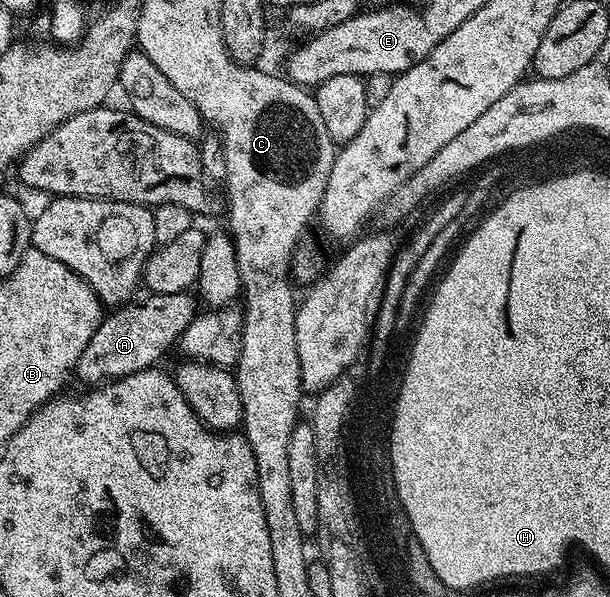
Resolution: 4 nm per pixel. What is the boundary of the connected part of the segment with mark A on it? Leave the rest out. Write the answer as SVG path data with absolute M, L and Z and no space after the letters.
M185 291L163 295L150 293L145 297L147 299L143 303L131 301L111 310L96 333L92 333L92 341L88 341L84 353L80 353L76 368L76 379L78 375L79 381L86 383L82 385L98 385L103 381L122 379L125 375L148 371L161 364L158 362L165 357L166 350L181 340L184 329L192 325L195 315L200 311L195 296Z

